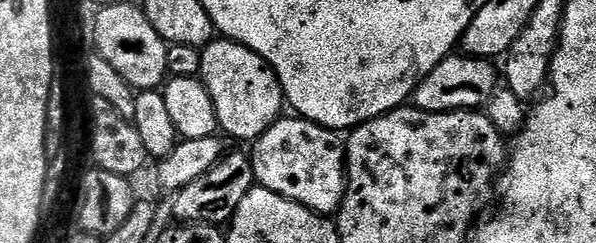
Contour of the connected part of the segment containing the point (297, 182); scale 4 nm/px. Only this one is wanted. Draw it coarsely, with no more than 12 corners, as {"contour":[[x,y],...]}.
{"contour":[[283,116],[252,149],[257,185],[337,215],[346,147]]}

